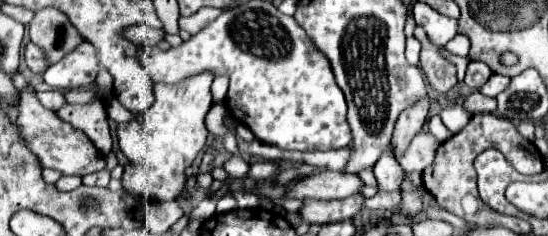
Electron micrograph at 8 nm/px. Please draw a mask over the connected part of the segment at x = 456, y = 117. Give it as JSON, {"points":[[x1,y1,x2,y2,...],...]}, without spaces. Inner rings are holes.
{"points":[[459,101,447,103,447,105,441,109,439,117,443,119,445,127,447,127,451,133,459,133,459,131,471,121,471,115,463,109,463,105,461,105]]}

